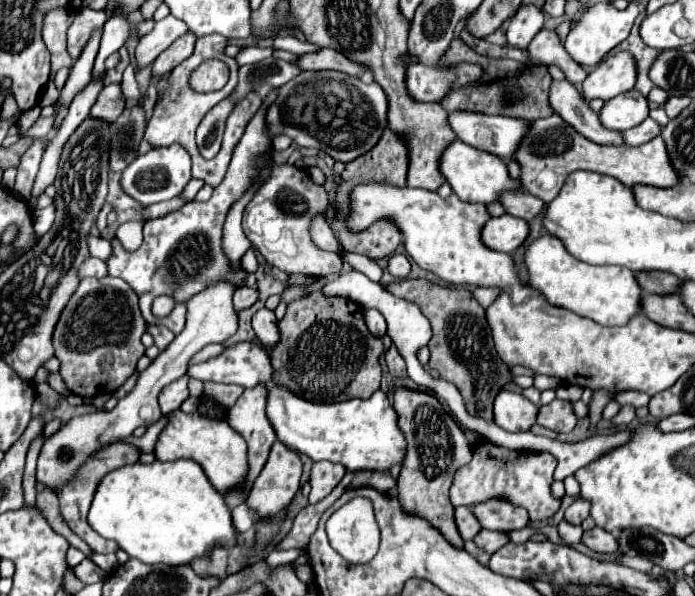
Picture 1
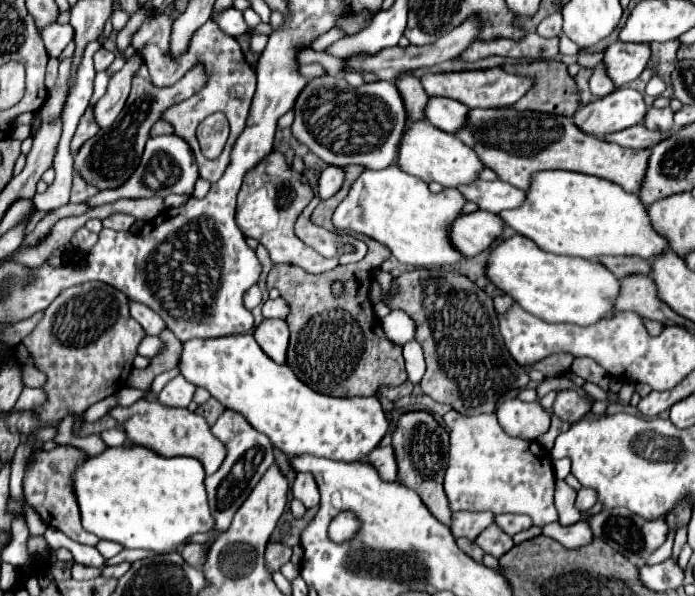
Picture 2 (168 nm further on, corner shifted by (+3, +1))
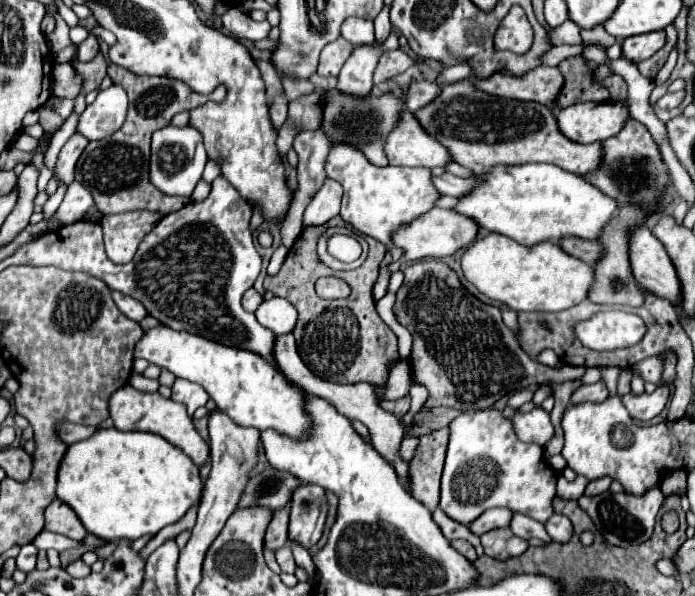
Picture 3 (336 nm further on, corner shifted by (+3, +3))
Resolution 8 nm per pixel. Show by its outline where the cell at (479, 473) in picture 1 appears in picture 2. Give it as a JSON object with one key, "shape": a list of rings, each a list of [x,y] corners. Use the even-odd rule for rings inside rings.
{"shape":[[[449,411],[443,417],[445,427],[451,435],[451,453],[449,467],[445,473],[445,493],[449,499],[449,507],[453,511],[491,511],[491,513],[525,513],[533,519],[533,525],[547,525],[557,521],[557,511],[553,503],[555,489],[555,471],[553,459],[547,449],[543,449],[537,441],[525,441],[509,437],[493,415],[475,415],[463,417],[457,411]]]}

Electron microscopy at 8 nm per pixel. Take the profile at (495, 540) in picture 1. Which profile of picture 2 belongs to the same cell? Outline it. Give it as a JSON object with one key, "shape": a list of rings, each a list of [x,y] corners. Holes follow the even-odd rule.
{"shape":[[[491,525],[491,527],[487,527],[477,539],[475,539],[475,543],[485,551],[485,553],[489,553],[489,555],[493,555],[493,557],[501,557],[501,555],[505,555],[515,543],[513,543],[513,539],[501,529],[501,527],[497,527],[497,525]]]}

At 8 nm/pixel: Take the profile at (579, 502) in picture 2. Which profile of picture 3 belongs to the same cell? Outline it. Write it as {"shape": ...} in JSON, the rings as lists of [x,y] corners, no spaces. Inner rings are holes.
{"shape":[[[601,477],[601,479],[595,479],[595,481],[591,481],[589,485],[587,485],[587,489],[585,489],[585,495],[597,495],[597,493],[603,493],[603,491],[607,491],[609,489],[609,485],[611,485],[611,477]]]}

